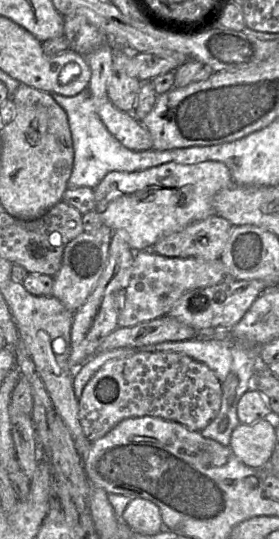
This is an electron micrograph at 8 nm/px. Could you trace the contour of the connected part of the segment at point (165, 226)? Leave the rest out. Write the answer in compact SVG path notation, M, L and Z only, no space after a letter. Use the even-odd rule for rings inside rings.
M204 161L195 164L167 162L145 170L126 172L112 171L94 187L93 211L99 214L102 223L117 234L123 234L134 252L151 249L161 238L183 230L188 224L214 214L214 196L233 183L227 166L218 161Z

